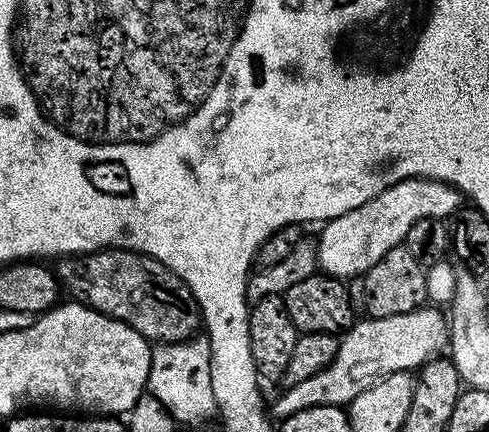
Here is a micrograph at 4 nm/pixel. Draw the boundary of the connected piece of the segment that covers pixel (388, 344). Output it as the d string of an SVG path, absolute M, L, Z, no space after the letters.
M422 305L416 311L399 313L395 317L368 317L354 322L348 331L340 336L337 352L327 365L315 377L307 381L299 381L299 385L286 387L280 393L277 404L272 404L274 416L294 415L308 407L339 407L344 408L363 389L376 383L382 375L407 371L416 372L425 366L430 359L438 358L450 346L449 325L444 314L433 305Z

